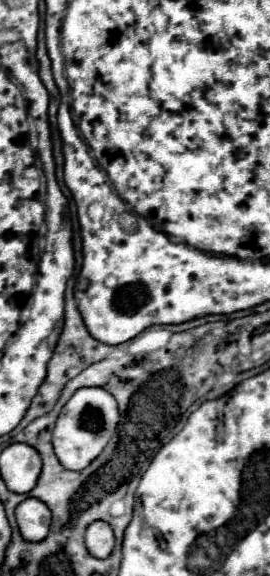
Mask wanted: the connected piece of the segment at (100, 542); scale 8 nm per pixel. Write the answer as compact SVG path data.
M93 521L85 533L85 545L93 557L97 559L109 557L115 547L115 535L111 525L105 521Z

